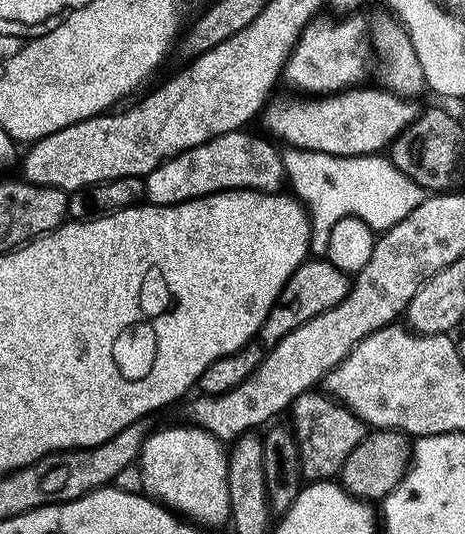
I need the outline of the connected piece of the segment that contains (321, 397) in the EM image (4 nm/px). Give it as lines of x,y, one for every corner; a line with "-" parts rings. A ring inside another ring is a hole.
307,392
296,396
288,411
288,417
291,418
289,421
292,423
294,437
298,440
298,464
303,479
310,482
325,482
341,475
344,460
348,460
352,448
356,448
356,444
360,444
360,440
368,433
367,427
355,414
325,392

